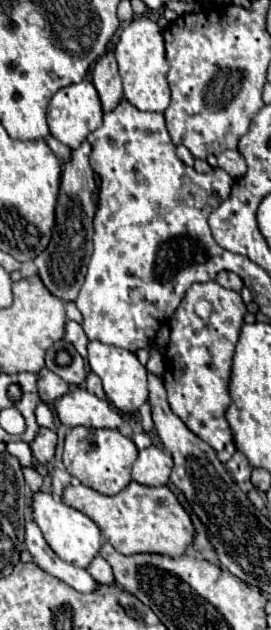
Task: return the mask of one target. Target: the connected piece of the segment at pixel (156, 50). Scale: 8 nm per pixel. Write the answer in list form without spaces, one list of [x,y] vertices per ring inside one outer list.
[[[139,18],[133,20],[129,26],[125,26],[115,46],[115,58],[123,80],[125,100],[129,100],[141,112],[163,112],[171,102],[171,90],[165,80],[169,66],[165,60],[163,32],[157,26],[157,22],[149,18]]]

